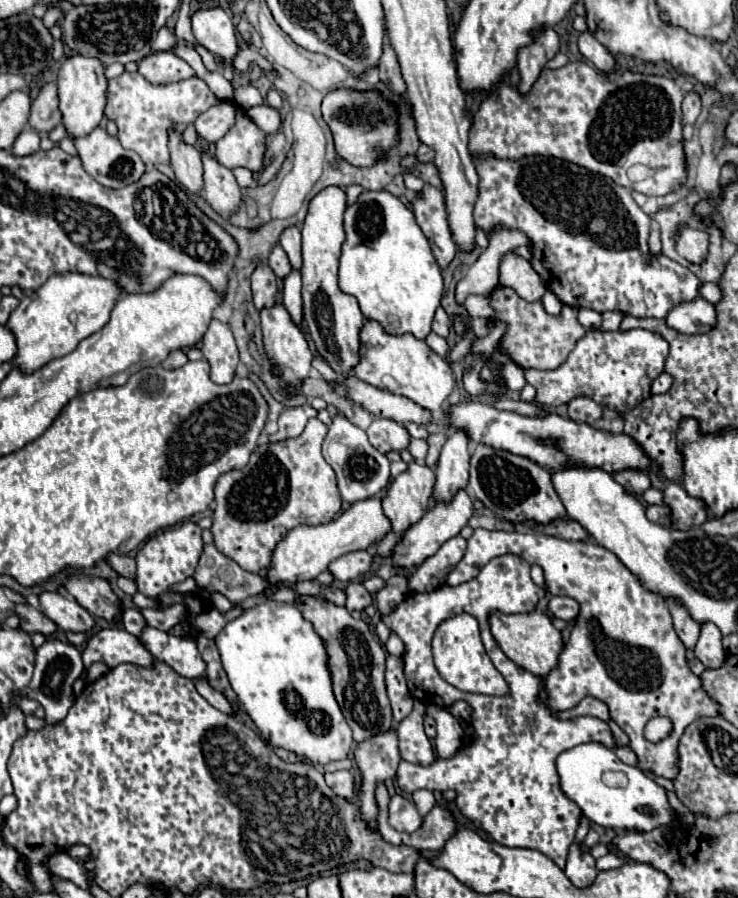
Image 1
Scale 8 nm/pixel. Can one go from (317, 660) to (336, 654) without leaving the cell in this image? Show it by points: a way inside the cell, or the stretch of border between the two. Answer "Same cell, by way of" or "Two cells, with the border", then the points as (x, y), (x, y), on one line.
Two cells, with the border (299, 609), (303, 619), (311, 623), (315, 633), (323, 640), (324, 648), (327, 650), (327, 667), (331, 674), (333, 693), (341, 710)

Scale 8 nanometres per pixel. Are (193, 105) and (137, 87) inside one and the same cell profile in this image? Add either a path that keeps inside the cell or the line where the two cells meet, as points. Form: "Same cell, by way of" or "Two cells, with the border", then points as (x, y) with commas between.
Same cell, by way of (165, 98)

